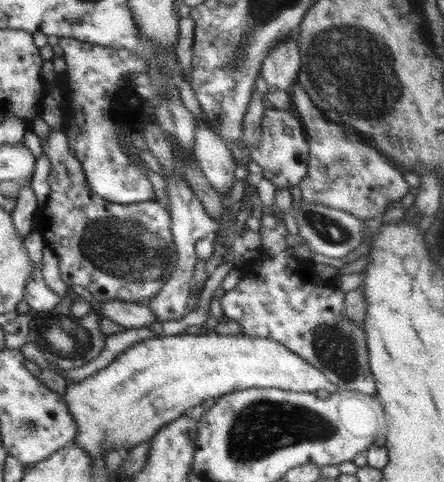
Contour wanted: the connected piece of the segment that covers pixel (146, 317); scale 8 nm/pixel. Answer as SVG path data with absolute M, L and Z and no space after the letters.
M118 299L100 302L104 317L126 328L149 327L160 322L152 313L150 306L144 303L121 301Z

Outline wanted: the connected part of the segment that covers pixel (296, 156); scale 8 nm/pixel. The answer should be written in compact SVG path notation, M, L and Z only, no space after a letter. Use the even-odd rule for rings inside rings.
M277 108L266 109L262 117L260 142L258 148L251 150L251 158L258 166L262 167L263 177L272 182L276 188L292 189L306 177L309 165L309 144L302 121L297 116L294 108L289 108L288 111Z

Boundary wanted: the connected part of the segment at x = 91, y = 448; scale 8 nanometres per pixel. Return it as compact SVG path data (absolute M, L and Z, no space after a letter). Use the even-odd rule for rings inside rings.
M188 333L165 337L148 336L120 353L97 374L68 385L62 394L78 425L76 443L88 452L92 460L116 450L128 452L137 444L151 439L165 424L184 416L188 408L204 400L219 397L243 388L281 388L287 391L313 392L327 390L330 394L339 388L332 384L313 364L269 338L244 334L221 335Z

